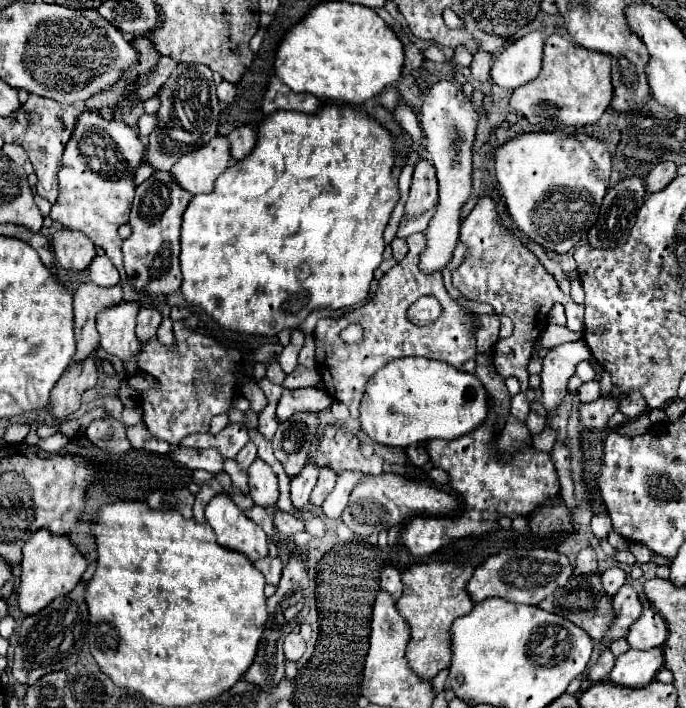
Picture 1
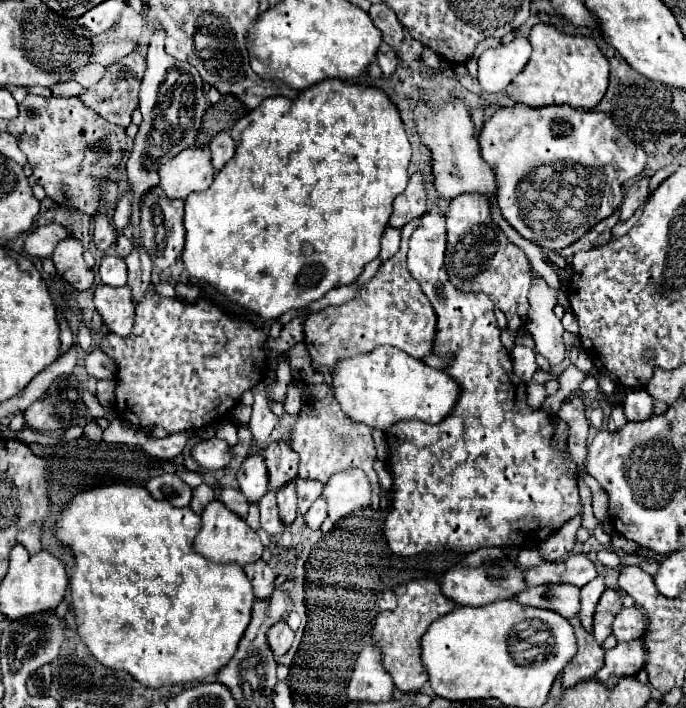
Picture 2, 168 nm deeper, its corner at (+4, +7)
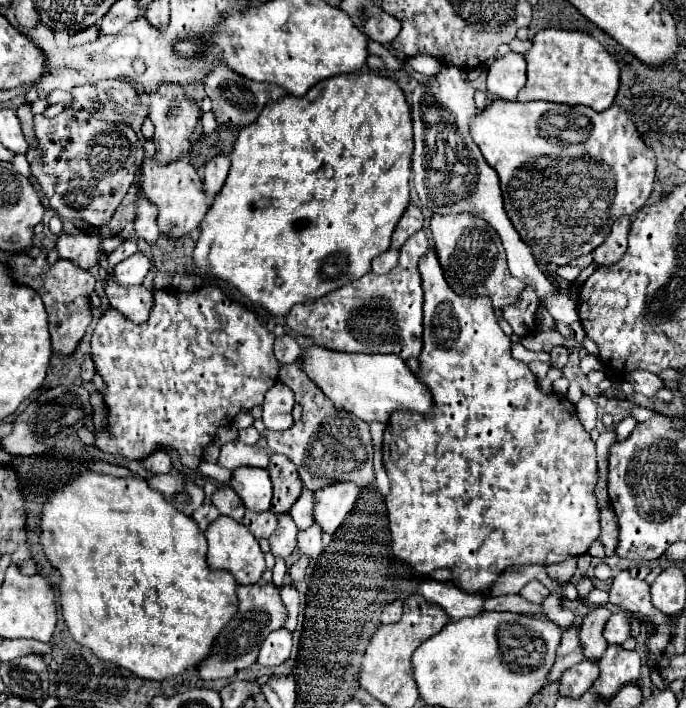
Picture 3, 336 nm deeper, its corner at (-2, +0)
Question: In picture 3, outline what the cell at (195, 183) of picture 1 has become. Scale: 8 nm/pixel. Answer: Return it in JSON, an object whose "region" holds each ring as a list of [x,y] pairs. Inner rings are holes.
{"region":[[[147,157],[141,167],[141,179],[137,183],[143,197],[157,207],[157,227],[163,237],[169,241],[181,239],[195,231],[207,213],[207,197],[203,191],[201,175],[189,161],[171,161],[167,165],[155,163],[155,159]]]}

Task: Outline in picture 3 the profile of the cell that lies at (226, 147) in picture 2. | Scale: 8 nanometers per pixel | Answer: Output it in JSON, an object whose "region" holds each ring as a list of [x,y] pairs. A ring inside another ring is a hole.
{"region":[[[219,155],[217,159],[211,159],[203,167],[203,177],[201,179],[203,179],[203,185],[205,185],[205,193],[209,197],[215,197],[221,191],[225,179],[227,179],[227,173],[229,173],[229,165],[231,165],[229,157]]]}

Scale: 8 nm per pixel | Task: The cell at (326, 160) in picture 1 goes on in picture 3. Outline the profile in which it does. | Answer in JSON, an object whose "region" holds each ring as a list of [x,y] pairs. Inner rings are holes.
{"region":[[[377,73],[337,75],[317,83],[303,97],[287,95],[279,101],[273,101],[263,109],[263,113],[255,123],[239,131],[235,149],[229,155],[231,159],[229,175],[225,179],[221,193],[213,199],[213,205],[201,223],[201,235],[195,245],[193,259],[203,271],[209,271],[215,277],[233,283],[245,297],[249,297],[253,303],[267,307],[273,315],[287,315],[291,307],[297,303],[303,303],[307,299],[319,299],[355,279],[361,279],[365,273],[371,271],[371,259],[375,259],[377,255],[389,249],[391,233],[409,205],[411,155],[413,155],[411,111],[403,89],[391,77],[383,77]]]}

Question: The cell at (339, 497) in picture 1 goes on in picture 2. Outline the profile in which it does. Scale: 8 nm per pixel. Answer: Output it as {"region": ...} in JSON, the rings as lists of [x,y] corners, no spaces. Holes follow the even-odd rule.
{"region":[[[321,496],[321,498],[315,500],[315,504],[307,510],[305,522],[307,522],[311,528],[319,528],[325,518],[327,518],[327,504],[325,504],[325,498]]]}

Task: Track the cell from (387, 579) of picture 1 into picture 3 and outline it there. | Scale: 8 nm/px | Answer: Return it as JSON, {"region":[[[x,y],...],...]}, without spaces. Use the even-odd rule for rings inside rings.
{"region":[[[401,599],[393,601],[391,605],[387,605],[385,611],[381,613],[381,623],[385,623],[385,625],[397,623],[397,621],[401,619],[401,609],[403,609],[403,601],[401,601]]]}

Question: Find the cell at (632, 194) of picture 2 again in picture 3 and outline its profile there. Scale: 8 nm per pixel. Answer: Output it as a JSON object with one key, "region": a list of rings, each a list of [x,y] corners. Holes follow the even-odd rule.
{"region":[[[629,217],[623,219],[615,219],[607,239],[593,251],[593,265],[595,267],[609,267],[613,263],[617,263],[625,249],[627,249],[627,235],[629,235]]]}

